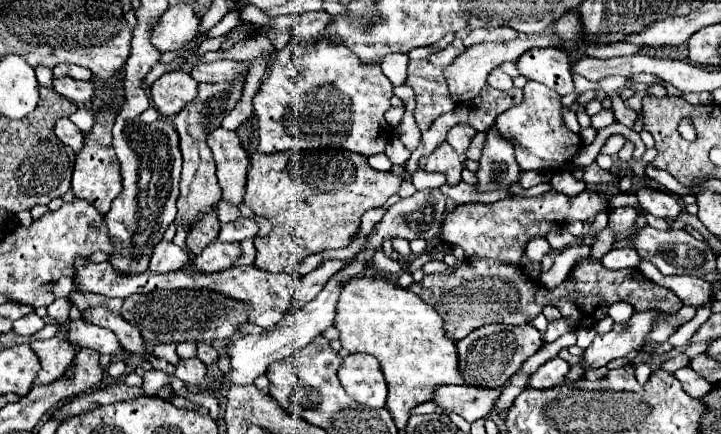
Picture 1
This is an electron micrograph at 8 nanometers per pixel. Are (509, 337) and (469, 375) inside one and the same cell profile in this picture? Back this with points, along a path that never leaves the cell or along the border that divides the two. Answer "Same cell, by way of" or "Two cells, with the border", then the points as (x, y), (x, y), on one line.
Same cell, by way of (493, 358)

